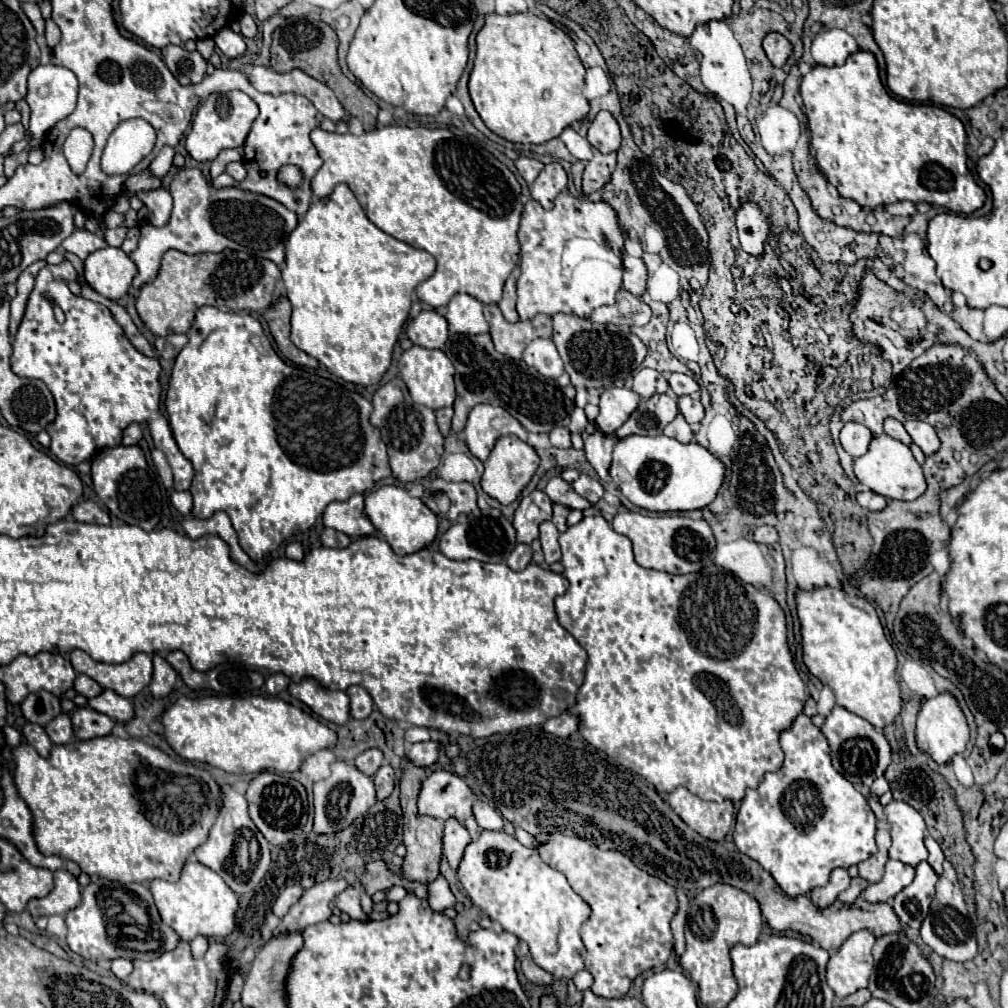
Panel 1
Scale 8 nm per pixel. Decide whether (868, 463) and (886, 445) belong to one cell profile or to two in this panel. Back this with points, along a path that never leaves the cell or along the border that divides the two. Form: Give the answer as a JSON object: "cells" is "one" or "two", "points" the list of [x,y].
{"cells":"one","points":[[876,454]]}

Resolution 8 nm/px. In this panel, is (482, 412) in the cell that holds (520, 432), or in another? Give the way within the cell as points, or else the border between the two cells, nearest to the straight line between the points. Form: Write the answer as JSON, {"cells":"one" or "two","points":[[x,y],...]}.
{"cells":"one","points":[[506,415]]}

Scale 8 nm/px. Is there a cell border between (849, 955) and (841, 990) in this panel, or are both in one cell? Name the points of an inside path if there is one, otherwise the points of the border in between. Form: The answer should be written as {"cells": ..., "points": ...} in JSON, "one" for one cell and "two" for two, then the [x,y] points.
{"cells":"one","points":[[844,989]]}

